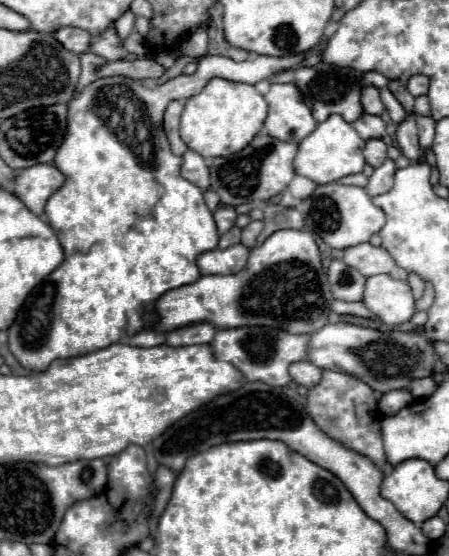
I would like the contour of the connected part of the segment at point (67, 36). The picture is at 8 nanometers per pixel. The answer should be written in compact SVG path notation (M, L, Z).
M58 28L54 32L50 32L52 38L56 38L66 50L74 52L74 54L82 54L90 48L90 34L78 28Z

